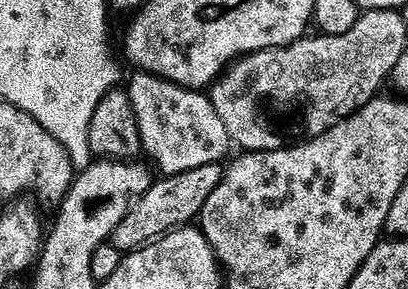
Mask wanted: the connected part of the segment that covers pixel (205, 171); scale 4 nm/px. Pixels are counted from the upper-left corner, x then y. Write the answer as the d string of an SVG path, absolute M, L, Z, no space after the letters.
M222 163L200 165L200 169L185 171L179 175L168 175L151 182L139 199L134 200L131 208L120 221L118 228L112 233L112 244L121 253L129 253L161 239L169 231L179 230L193 224L201 216L208 197L220 185L224 167Z

